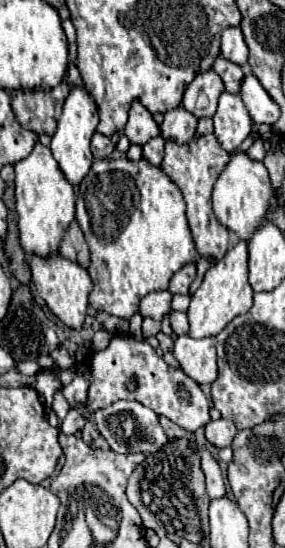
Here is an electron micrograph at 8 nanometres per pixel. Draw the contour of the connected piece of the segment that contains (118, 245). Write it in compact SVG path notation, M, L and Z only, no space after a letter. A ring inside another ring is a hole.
M106 158L92 164L90 172L78 186L76 196L76 222L90 246L88 274L94 282L94 290L90 294L92 308L130 320L138 312L138 304L146 294L168 290L168 282L176 270L188 262L198 262L184 208L186 204L178 186L160 168L144 162L144 158L138 162L128 158Z

